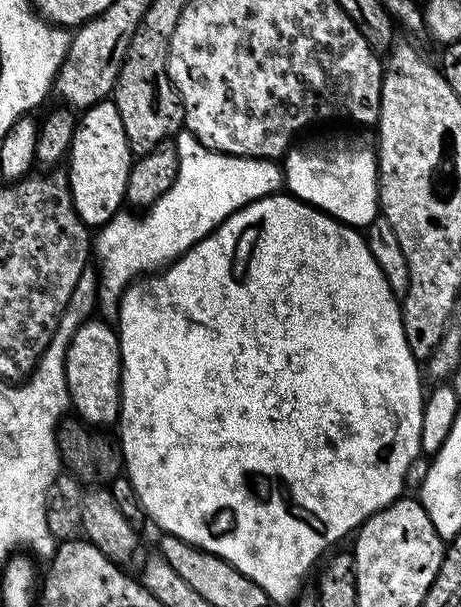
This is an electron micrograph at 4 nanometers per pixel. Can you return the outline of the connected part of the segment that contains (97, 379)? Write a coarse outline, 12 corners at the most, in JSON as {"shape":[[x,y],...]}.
{"shape":[[94,316],[65,353],[69,405],[94,428],[121,412],[121,339]]}

